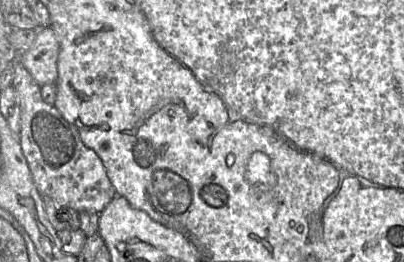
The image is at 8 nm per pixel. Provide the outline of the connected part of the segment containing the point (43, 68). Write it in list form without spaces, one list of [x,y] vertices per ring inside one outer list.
[[[52,27],[39,28],[30,49],[20,52],[19,60],[40,86],[57,83],[60,44]]]

